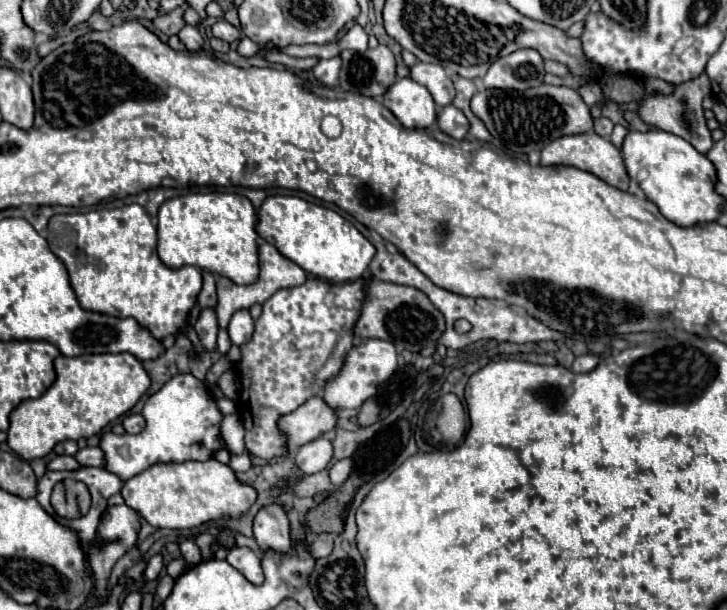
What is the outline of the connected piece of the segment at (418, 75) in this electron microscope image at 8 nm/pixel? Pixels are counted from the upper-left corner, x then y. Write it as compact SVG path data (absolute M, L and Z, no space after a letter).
M418 62L410 68L410 78L414 78L418 84L428 88L436 106L444 108L444 106L454 102L456 88L454 88L454 82L450 80L450 76L446 74L446 70L442 66Z

